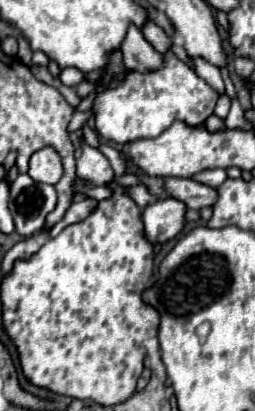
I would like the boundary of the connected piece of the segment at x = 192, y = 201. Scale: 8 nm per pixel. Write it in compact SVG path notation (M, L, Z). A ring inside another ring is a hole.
M166 178L166 190L174 198L182 200L192 210L214 206L214 202L218 200L216 188L202 184L202 182L196 182L192 178L186 178L186 180L184 178Z

